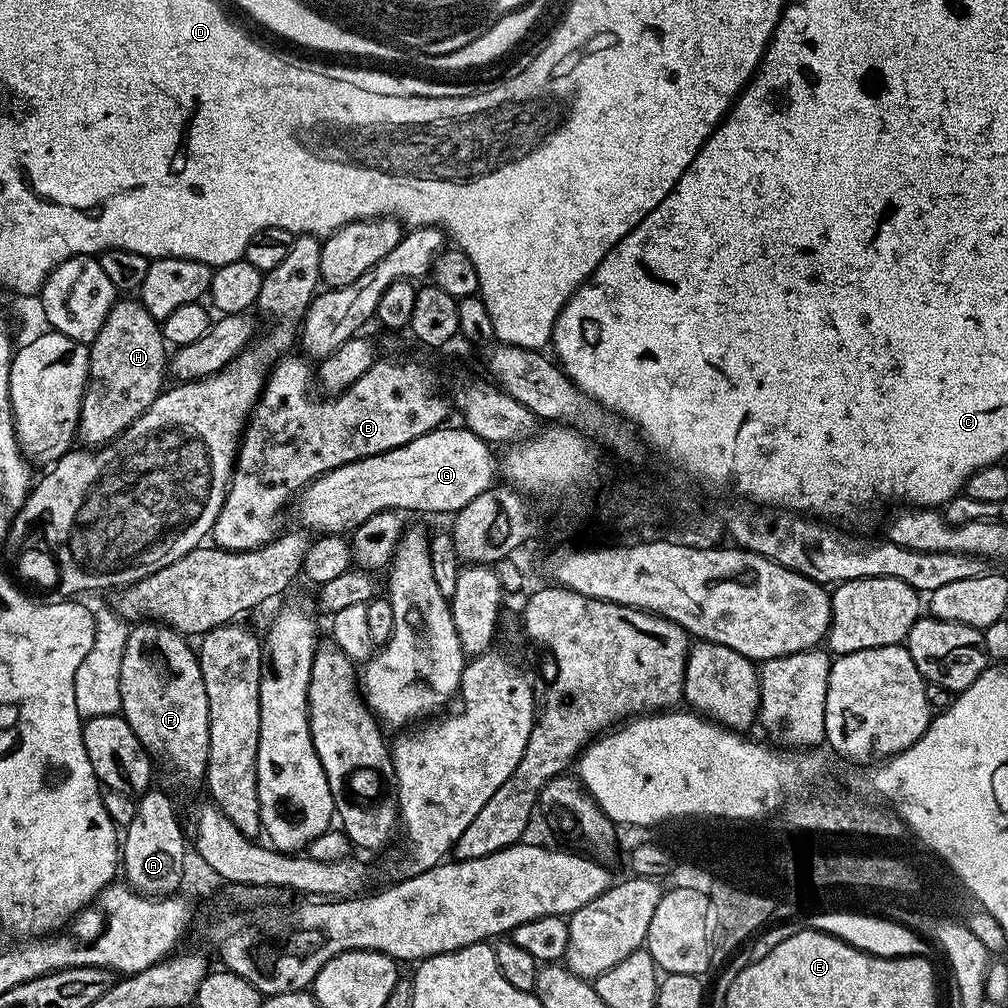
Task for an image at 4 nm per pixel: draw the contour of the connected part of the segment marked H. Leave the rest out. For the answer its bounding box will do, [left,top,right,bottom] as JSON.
[79,299,170,446]

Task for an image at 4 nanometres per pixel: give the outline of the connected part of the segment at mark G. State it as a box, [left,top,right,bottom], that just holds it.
[294,426,498,534]

